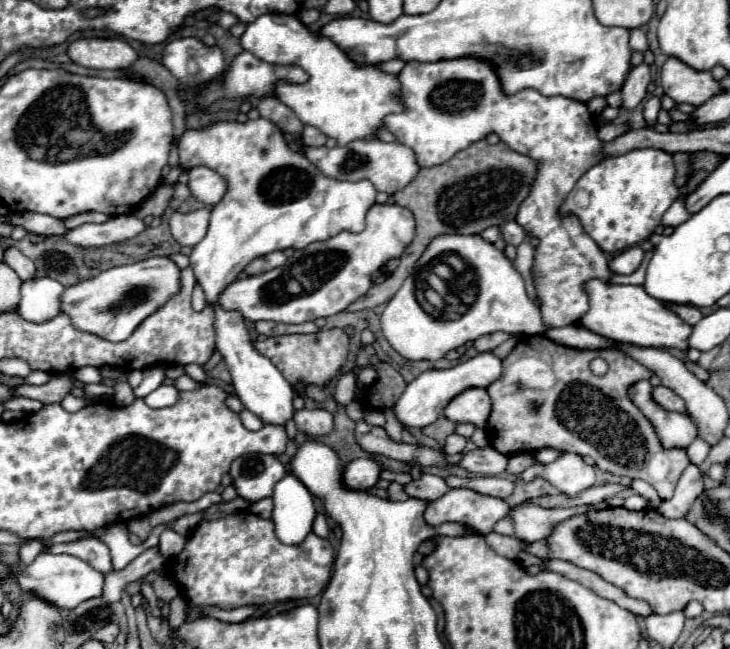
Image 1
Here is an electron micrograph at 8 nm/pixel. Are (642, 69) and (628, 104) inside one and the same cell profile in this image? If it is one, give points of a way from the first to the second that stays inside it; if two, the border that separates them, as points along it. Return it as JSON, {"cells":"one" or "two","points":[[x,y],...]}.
{"cells":"one","points":[[628,92]]}

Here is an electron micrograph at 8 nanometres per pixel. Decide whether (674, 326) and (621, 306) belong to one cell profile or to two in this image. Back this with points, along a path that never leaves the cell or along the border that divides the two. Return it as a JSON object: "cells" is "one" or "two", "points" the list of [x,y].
{"cells":"one","points":[[633,312]]}

